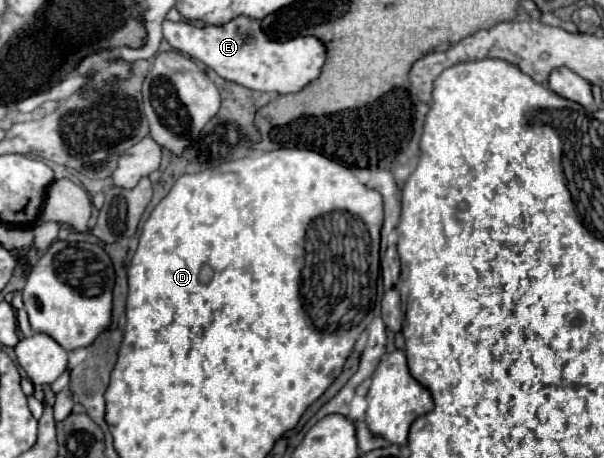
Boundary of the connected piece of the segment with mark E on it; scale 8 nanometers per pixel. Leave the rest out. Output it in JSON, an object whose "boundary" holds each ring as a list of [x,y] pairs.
{"boundary":[[[237,16],[221,26],[207,24],[203,28],[183,22],[163,22],[165,40],[179,52],[197,58],[207,68],[215,70],[221,78],[231,80],[239,86],[269,94],[295,94],[307,84],[315,82],[327,62],[327,44],[315,36],[297,36],[287,42],[271,40],[261,28],[259,20],[249,16]]]}

